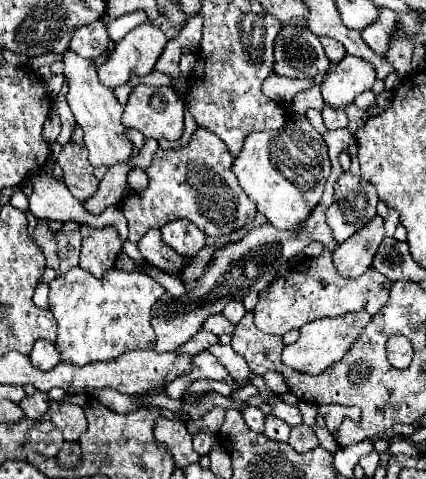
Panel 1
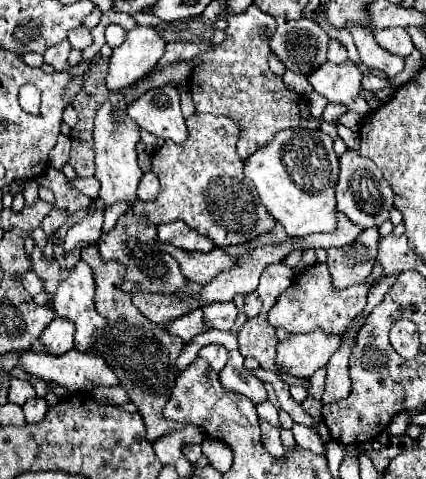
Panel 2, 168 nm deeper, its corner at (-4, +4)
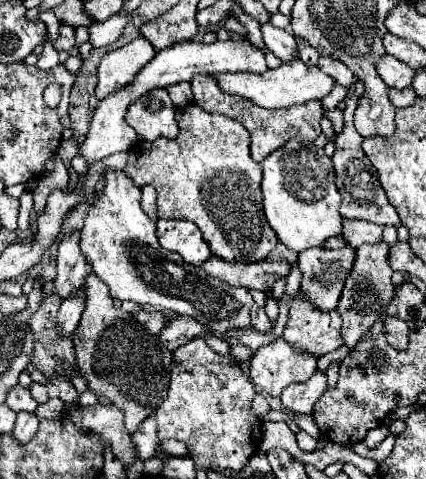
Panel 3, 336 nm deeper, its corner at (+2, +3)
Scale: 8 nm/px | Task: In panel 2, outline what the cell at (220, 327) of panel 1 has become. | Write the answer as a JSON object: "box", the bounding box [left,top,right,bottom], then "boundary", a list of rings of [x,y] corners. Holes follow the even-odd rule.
{"box":[166,309,210,341],"boundary":[[[196,309],[192,313],[188,313],[188,315],[182,315],[182,317],[174,319],[174,321],[170,321],[166,325],[166,329],[168,329],[168,333],[182,337],[184,341],[190,341],[194,335],[206,333],[210,327],[204,327],[204,313]]]}

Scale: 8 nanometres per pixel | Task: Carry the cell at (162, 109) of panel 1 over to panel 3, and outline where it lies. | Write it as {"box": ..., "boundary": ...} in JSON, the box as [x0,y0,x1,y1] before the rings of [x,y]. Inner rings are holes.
{"box":[126,88,178,140],"boundary":[[[154,88],[134,100],[126,112],[126,122],[136,130],[140,140],[176,138],[178,124],[174,120],[174,104],[164,88]]]}

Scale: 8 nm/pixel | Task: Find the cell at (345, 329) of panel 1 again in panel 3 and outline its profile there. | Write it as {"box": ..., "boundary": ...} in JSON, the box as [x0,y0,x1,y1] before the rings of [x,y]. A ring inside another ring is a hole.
{"box":[250,338,316,396],"boundary":[[[276,338],[272,344],[258,348],[258,352],[254,354],[252,362],[250,362],[250,380],[268,396],[280,396],[282,390],[290,384],[296,382],[306,382],[314,372],[316,372],[316,358],[314,356],[306,356],[306,354],[298,354],[296,350],[292,350],[284,338]]]}

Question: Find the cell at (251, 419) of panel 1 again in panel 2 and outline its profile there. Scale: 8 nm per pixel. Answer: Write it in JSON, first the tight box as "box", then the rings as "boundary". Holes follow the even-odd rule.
{"box":[260,419,284,457],"boundary":[[[260,419],[260,431],[262,431],[262,443],[274,457],[284,455],[284,445],[280,443],[280,427],[270,425],[266,419]]]}

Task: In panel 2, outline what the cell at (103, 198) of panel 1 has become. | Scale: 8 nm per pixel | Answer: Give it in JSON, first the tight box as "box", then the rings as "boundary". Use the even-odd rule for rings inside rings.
{"box":[64,207,104,251],"boundary":[[[88,207],[86,217],[68,229],[68,235],[64,239],[64,249],[70,251],[78,245],[86,247],[90,243],[96,243],[102,231],[102,221],[104,221],[104,213],[96,211],[96,207]]]}

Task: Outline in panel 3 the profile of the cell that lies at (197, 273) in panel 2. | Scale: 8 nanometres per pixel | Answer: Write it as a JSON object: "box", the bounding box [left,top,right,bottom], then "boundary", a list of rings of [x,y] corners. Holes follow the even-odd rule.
{"box":[202,256,290,292],"boundary":[[[212,256],[208,262],[202,264],[202,268],[208,272],[208,276],[216,276],[232,286],[244,286],[248,290],[260,290],[266,292],[266,288],[272,288],[276,280],[282,280],[290,274],[288,262],[226,262],[218,256]]]}

